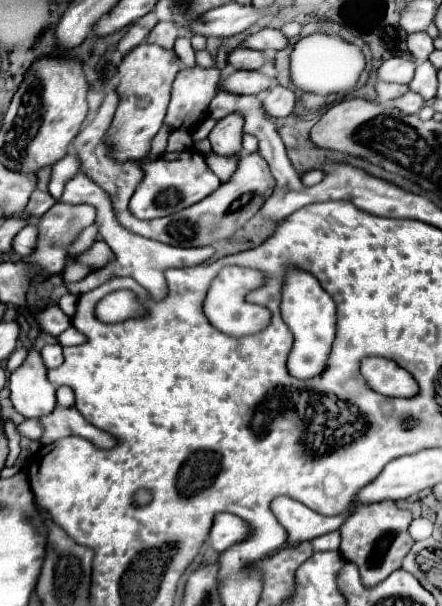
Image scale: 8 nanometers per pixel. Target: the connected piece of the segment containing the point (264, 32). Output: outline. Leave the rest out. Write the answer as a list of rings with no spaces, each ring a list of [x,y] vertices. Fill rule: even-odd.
[[[262,28],[262,30],[246,36],[242,42],[244,48],[252,48],[252,50],[266,50],[266,48],[278,50],[278,48],[284,48],[286,44],[288,44],[286,36],[274,28]]]

